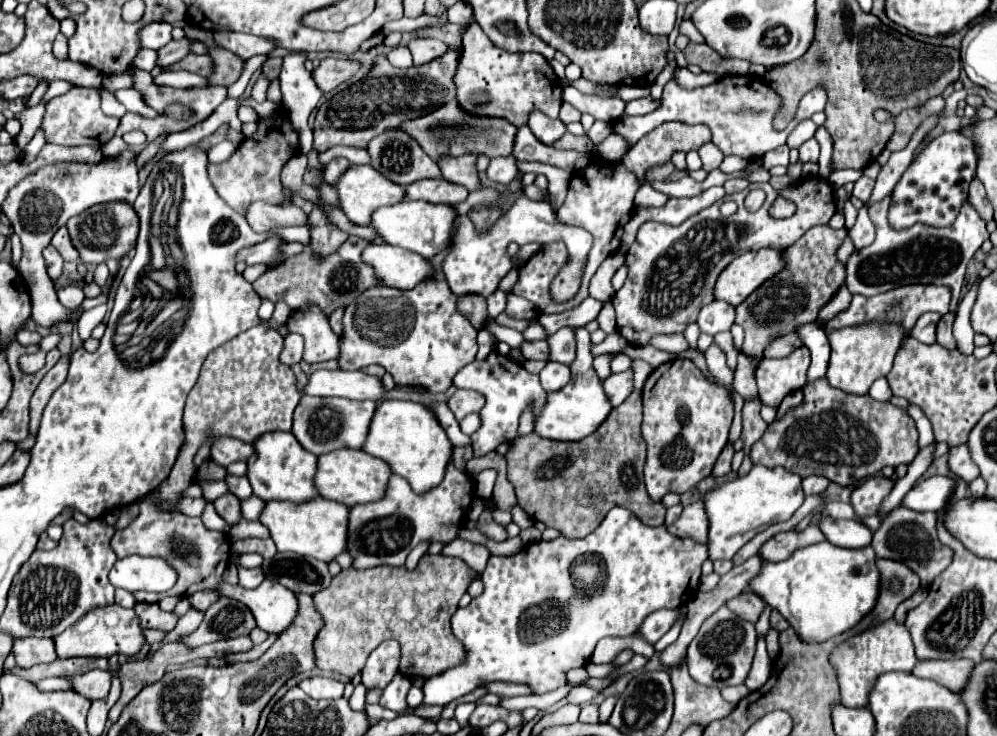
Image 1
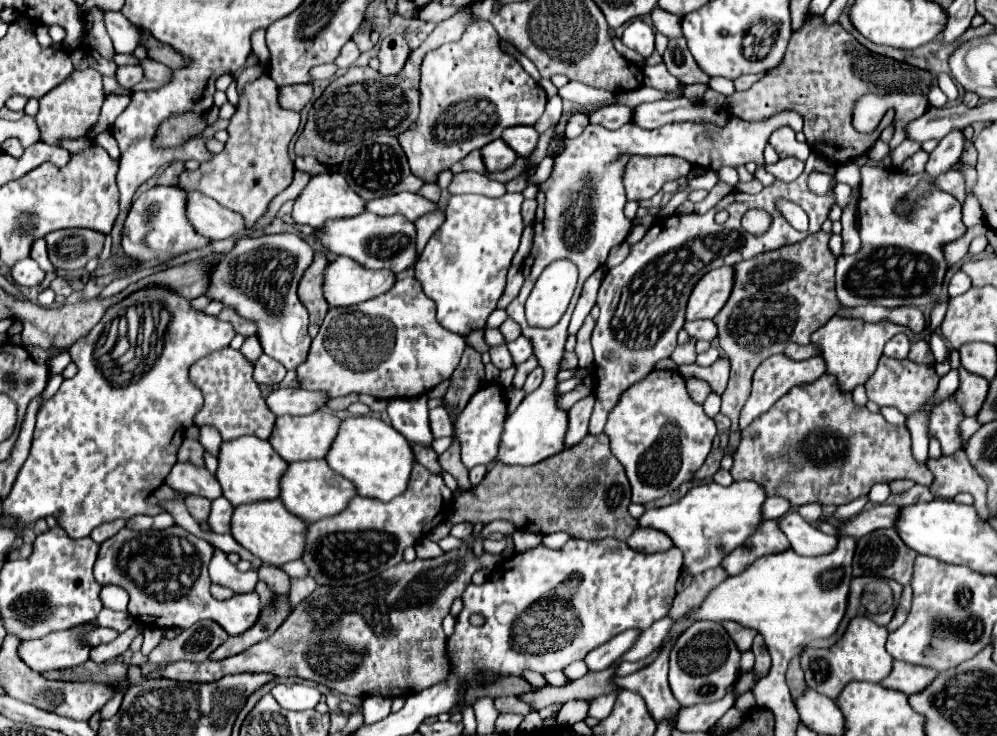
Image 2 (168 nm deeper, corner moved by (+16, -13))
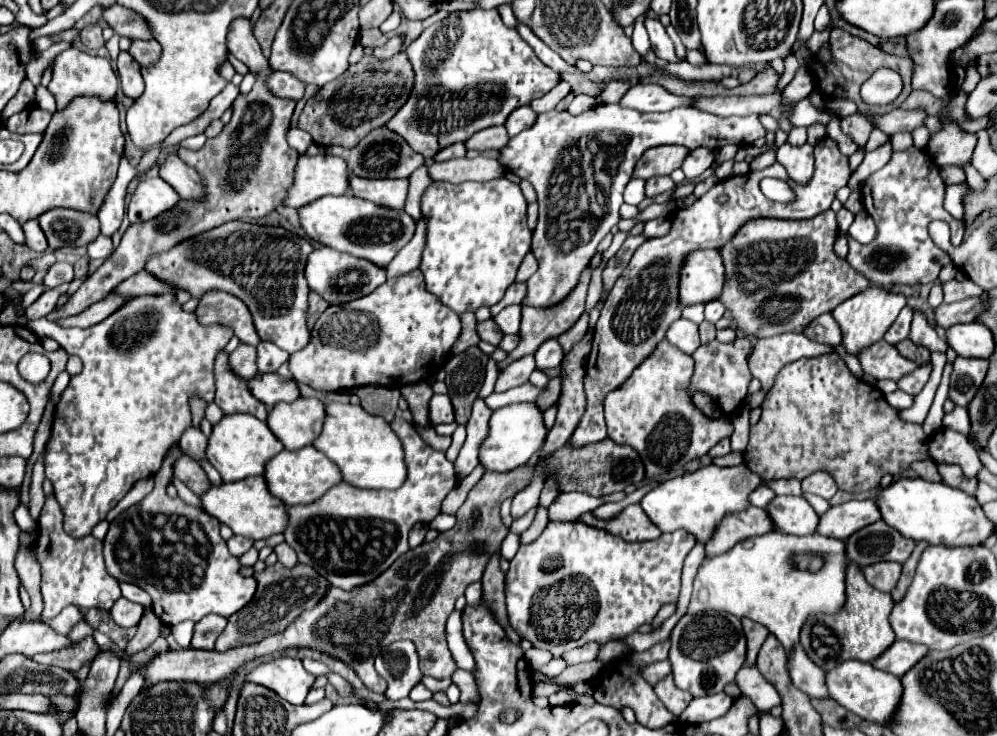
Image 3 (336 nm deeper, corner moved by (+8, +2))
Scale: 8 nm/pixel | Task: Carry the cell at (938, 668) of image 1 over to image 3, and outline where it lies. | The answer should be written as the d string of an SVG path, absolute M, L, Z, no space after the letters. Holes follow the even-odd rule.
M896 641L872 665L876 669L902 677L902 673L908 673L908 669L912 669L912 665L916 665L916 661L920 661L920 657L926 657L926 655L928 655L928 649L924 645L916 645L910 641Z

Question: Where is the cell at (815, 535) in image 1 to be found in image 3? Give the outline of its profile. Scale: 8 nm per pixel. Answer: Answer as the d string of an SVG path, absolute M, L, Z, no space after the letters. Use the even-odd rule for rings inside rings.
M748 507L746 511L732 513L718 525L716 533L712 535L712 541L708 541L706 555L716 557L716 555L732 549L736 543L740 543L748 537L770 533L772 529L774 529L772 519L768 517L768 513L764 509Z

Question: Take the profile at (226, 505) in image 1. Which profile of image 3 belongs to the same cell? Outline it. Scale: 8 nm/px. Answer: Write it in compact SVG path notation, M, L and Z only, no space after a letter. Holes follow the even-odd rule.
M182 455L182 457L174 463L174 475L176 475L182 483L186 483L196 495L206 493L206 491L212 487L212 483L208 481L206 471L204 471L196 461L192 461L192 459L186 457L186 455Z

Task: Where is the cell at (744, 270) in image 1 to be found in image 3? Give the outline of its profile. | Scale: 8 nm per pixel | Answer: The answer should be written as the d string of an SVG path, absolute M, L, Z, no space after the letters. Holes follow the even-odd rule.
M704 249L686 257L680 277L680 305L706 305L724 289L724 263L720 251Z

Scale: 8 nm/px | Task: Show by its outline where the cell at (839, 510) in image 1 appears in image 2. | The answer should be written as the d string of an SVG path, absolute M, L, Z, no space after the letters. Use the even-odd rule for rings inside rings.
M810 502L798 508L798 514L806 520L806 522L816 522L822 516L822 506L818 502Z

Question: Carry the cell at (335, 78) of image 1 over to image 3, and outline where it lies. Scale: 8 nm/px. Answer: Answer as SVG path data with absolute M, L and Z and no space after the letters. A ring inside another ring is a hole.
M274 71L270 77L268 77L268 87L274 95L278 97L286 97L286 99L302 99L304 97L304 89L306 85L302 81L296 81L296 77L292 77L290 73L280 73L280 71Z

